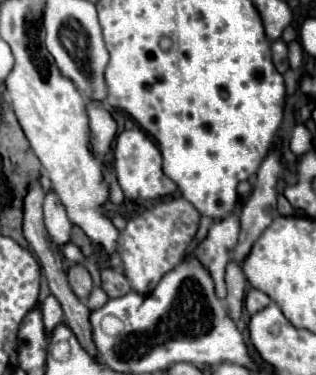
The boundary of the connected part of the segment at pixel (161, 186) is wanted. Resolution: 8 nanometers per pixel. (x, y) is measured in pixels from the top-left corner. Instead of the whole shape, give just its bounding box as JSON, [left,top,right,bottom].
[114,128,176,200]

